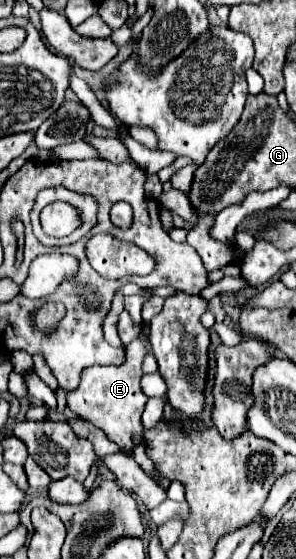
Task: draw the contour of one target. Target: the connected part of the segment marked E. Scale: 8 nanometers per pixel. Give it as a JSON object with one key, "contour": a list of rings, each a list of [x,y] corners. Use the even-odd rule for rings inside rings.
{"contour":[[[149,325],[141,331],[141,335],[127,345],[127,357],[125,363],[119,367],[101,367],[91,365],[81,371],[81,383],[75,391],[67,395],[67,407],[87,421],[91,421],[95,427],[103,429],[107,439],[117,443],[125,455],[131,455],[131,451],[137,447],[135,439],[143,439],[143,421],[141,413],[147,403],[147,395],[141,389],[141,365],[145,355],[149,353]]]}

